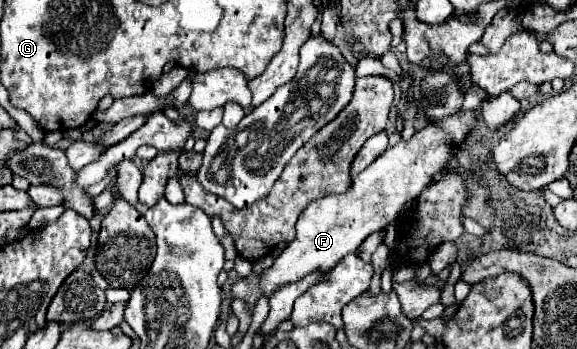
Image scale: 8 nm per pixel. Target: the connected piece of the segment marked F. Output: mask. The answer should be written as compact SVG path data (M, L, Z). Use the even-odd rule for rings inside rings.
M468 110L440 122L430 122L426 128L418 130L410 142L400 140L398 144L390 146L382 156L378 156L366 170L362 170L352 180L348 192L314 200L298 218L298 234L288 244L288 248L280 252L280 256L270 268L262 270L260 274L252 272L250 276L236 280L230 288L232 298L240 298L248 310L254 310L260 298L270 298L278 288L298 282L308 274L328 272L346 254L356 252L364 238L392 224L398 218L402 206L408 200L416 198L432 182L432 178L442 172L446 158L450 156L450 148L464 140L468 130L474 126L474 120L474 110Z

